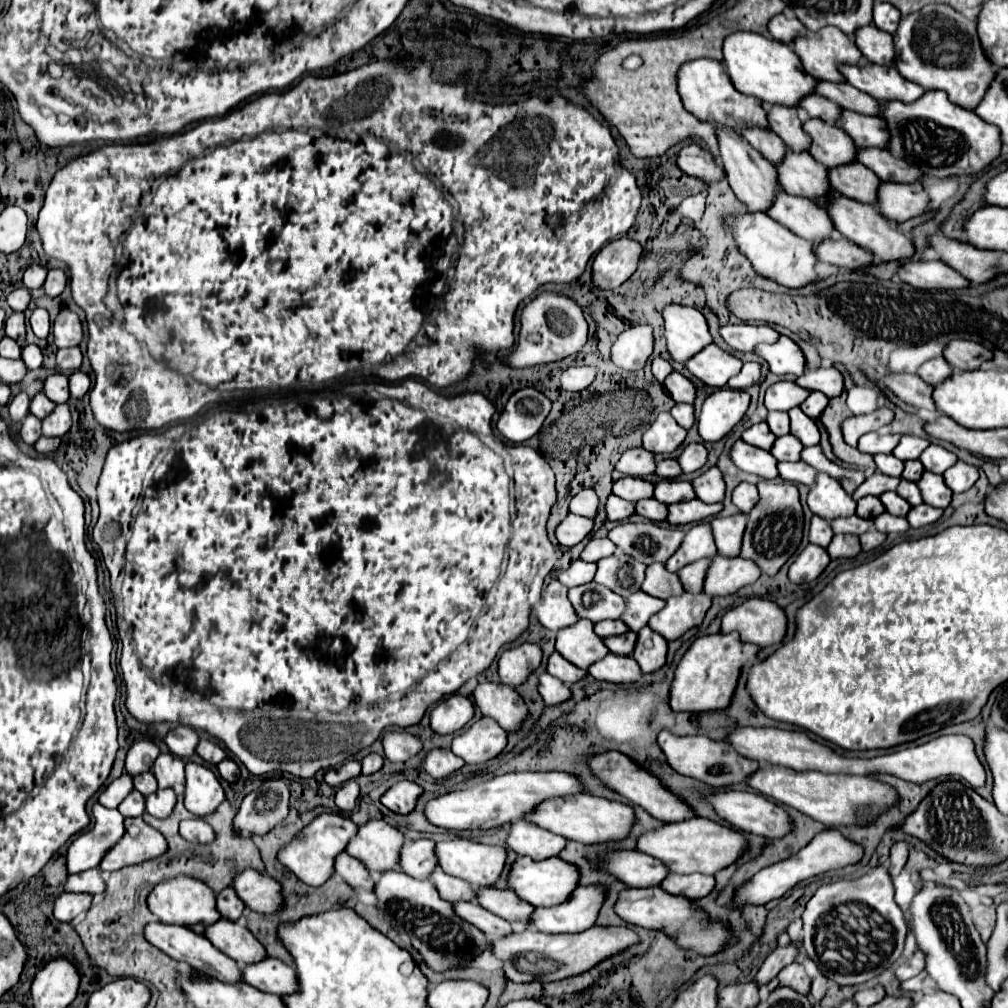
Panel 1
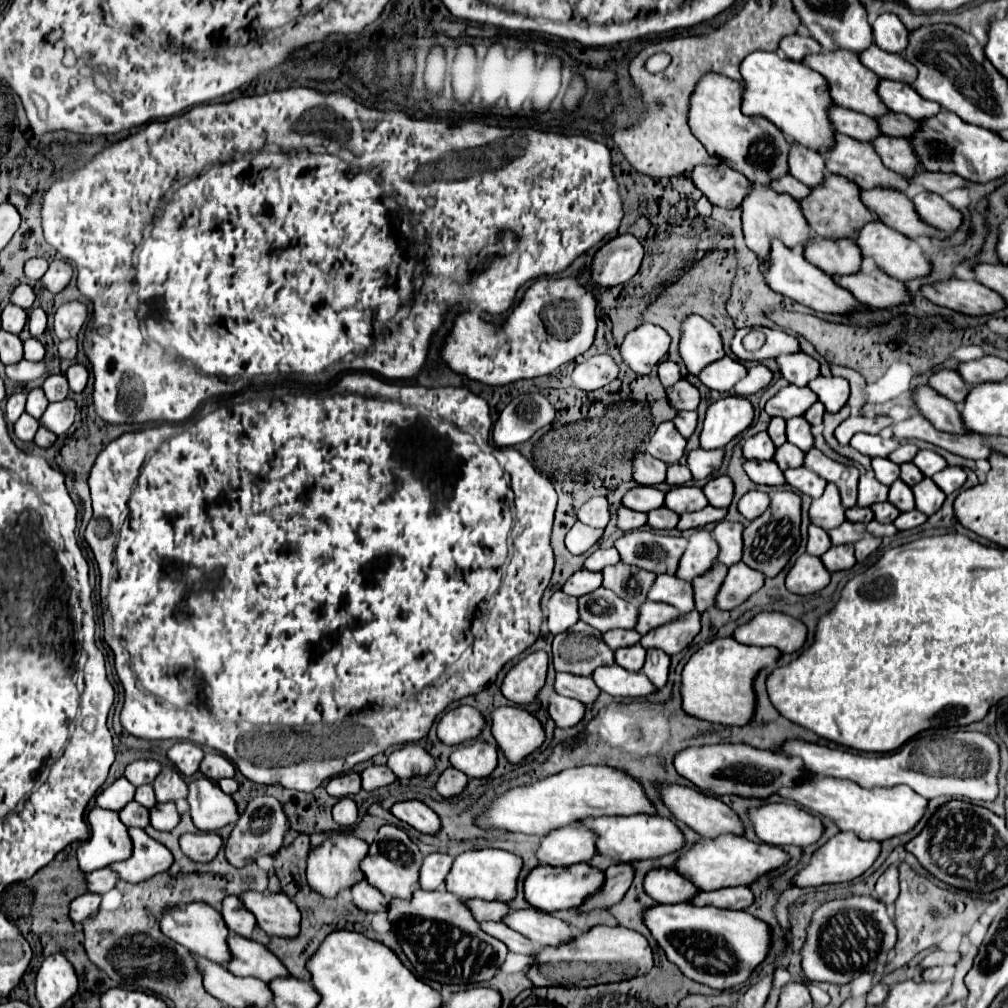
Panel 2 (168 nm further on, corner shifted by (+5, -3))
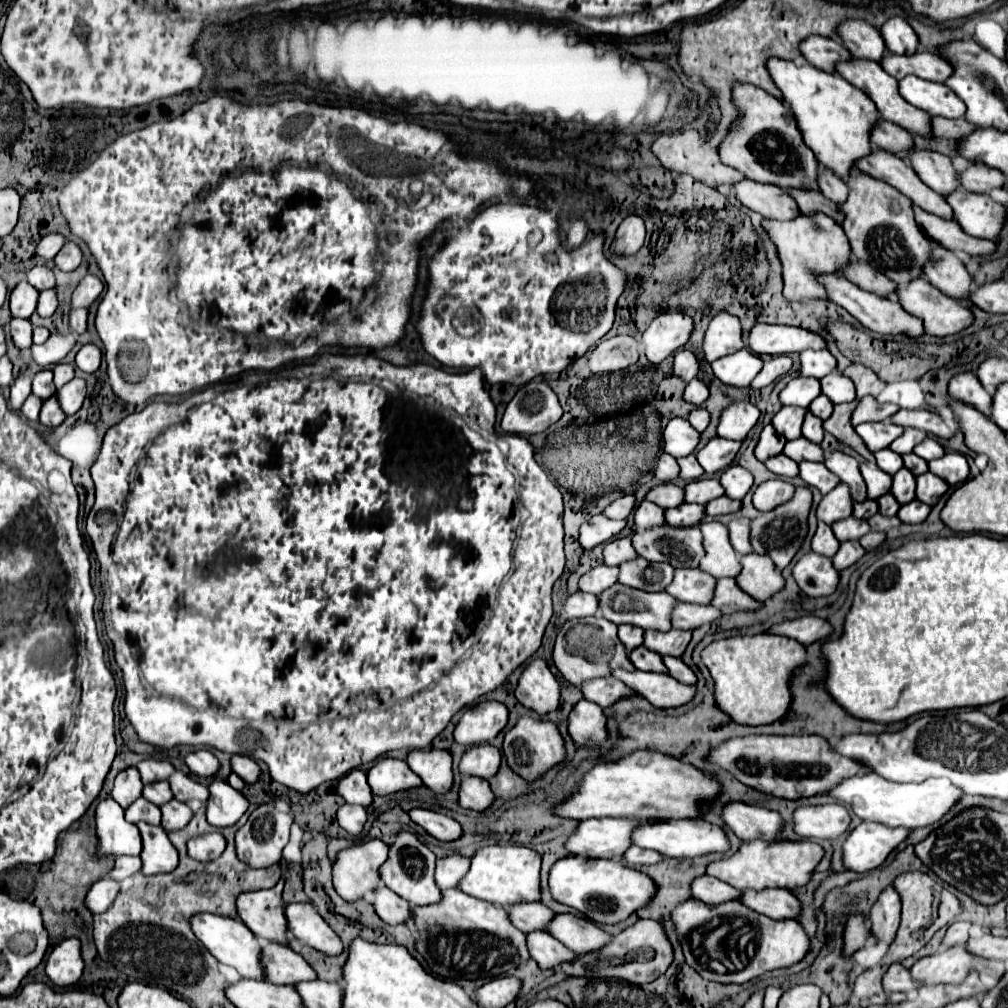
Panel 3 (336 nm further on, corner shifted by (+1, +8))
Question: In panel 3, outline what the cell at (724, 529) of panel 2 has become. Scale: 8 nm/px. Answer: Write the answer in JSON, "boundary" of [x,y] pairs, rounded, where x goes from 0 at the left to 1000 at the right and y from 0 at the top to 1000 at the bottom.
{"boundary":[[[740,513],[726,515],[722,519],[722,527],[724,527],[724,539],[726,539],[726,543],[734,551],[740,551],[740,549],[746,547],[744,537],[742,537],[742,531],[744,531],[744,515],[740,515]]]}

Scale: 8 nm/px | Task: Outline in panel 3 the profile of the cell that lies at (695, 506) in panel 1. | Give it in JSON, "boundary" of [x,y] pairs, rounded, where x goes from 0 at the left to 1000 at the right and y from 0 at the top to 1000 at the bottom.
{"boundary":[[[712,493],[712,495],[706,495],[704,499],[698,501],[700,505],[700,511],[702,513],[710,513],[710,511],[718,511],[718,509],[728,509],[734,505],[734,497],[728,497],[728,495],[722,495],[722,493]]]}

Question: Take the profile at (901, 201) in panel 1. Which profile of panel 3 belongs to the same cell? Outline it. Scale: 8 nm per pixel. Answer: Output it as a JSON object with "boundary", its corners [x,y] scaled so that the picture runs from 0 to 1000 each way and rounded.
{"boundary":[[[948,188],[937,193],[937,197],[938,201],[942,201],[946,217],[960,233],[982,239],[990,235],[998,211],[998,207],[992,201],[984,199],[980,193],[962,191],[956,188]]]}

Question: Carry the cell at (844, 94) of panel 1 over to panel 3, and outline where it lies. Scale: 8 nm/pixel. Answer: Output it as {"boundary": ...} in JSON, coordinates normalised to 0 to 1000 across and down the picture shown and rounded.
{"boundary":[[[931,114],[923,116],[923,126],[925,126],[927,136],[938,136],[938,138],[952,138],[966,128],[966,124],[954,116],[938,118],[938,116],[931,116]]]}

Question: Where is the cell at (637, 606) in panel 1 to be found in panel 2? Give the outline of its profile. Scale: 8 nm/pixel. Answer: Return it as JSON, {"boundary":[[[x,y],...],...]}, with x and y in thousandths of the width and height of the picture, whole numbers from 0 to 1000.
{"boundary":[[[639,597],[639,599],[635,599],[635,613],[633,613],[631,625],[635,629],[643,629],[645,625],[655,623],[655,621],[659,621],[663,617],[669,617],[673,613],[677,613],[677,607],[671,605],[665,599],[659,599],[659,597]]]}

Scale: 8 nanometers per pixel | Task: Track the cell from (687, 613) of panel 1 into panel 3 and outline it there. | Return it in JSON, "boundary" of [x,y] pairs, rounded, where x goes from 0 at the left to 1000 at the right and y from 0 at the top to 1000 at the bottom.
{"boundary":[[[677,624],[639,626],[639,640],[655,650],[677,652],[685,634],[687,634],[687,626],[677,626]]]}

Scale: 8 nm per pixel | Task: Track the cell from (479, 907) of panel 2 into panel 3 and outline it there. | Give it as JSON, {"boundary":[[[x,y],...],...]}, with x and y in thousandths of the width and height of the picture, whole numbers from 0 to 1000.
{"boundary":[[[512,896],[502,900],[502,906],[506,908],[506,916],[510,916],[510,920],[514,920],[520,926],[540,922],[542,914],[550,910],[550,904],[546,904],[538,896]]]}

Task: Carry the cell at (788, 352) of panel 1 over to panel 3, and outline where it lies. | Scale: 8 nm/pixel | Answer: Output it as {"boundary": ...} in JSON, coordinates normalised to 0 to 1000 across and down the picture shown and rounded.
{"boundary":[[[800,346],[794,350],[794,372],[815,376],[829,366],[829,356],[821,346]]]}

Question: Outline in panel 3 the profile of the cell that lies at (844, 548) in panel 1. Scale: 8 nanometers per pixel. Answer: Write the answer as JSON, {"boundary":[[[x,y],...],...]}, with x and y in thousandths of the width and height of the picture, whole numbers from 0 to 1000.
{"boundary":[[[839,537],[839,539],[833,541],[831,549],[825,553],[825,559],[831,566],[835,566],[835,564],[843,563],[845,559],[849,559],[855,551],[857,551],[857,545],[851,537]]]}

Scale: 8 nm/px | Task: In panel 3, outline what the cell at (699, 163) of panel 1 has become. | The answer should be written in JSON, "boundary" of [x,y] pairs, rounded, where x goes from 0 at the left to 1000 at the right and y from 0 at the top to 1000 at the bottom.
{"boundary":[[[738,176],[736,180],[728,182],[728,191],[738,205],[754,213],[760,213],[764,217],[778,219],[778,217],[788,217],[792,213],[792,203],[788,201],[788,197],[770,184],[752,182]]]}

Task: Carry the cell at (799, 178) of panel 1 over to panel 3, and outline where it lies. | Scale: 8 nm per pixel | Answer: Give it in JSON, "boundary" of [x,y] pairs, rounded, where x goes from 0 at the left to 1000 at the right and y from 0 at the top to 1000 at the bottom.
{"boundary":[[[849,166],[843,168],[839,184],[843,193],[839,201],[831,203],[831,207],[837,211],[835,227],[843,239],[845,253],[863,261],[889,283],[897,283],[903,277],[915,275],[915,263],[919,257],[923,257],[923,237],[907,219],[905,199],[887,186],[855,172]]]}

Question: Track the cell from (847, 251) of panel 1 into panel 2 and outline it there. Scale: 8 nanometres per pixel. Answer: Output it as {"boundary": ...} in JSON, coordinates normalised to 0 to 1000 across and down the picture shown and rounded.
{"boundary":[[[867,268],[865,272],[845,272],[843,276],[827,276],[833,284],[841,286],[849,296],[865,306],[883,308],[893,302],[905,302],[905,292],[899,282],[883,276],[875,268]]]}

